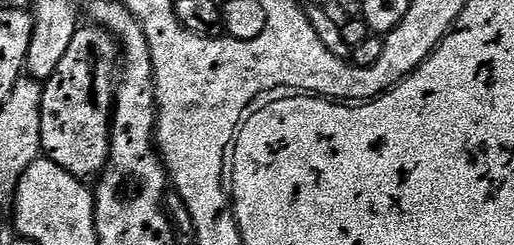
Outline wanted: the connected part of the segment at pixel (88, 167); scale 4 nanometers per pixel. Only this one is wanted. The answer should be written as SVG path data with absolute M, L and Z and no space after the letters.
M100 27L78 28L75 39L71 39L71 47L67 47L67 51L63 55L63 59L59 63L59 67L55 67L55 75L51 75L49 81L44 82L39 89L39 135L41 136L41 152L50 161L54 161L59 167L63 167L63 171L67 171L71 175L82 179L96 178L104 173L105 164L109 161L109 127L111 124L111 110L115 100L115 82L119 77L119 46L117 38L105 32Z

